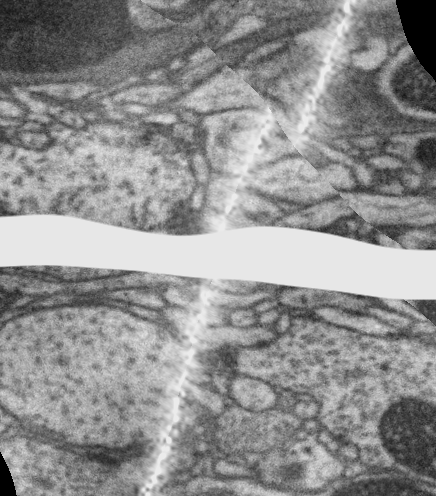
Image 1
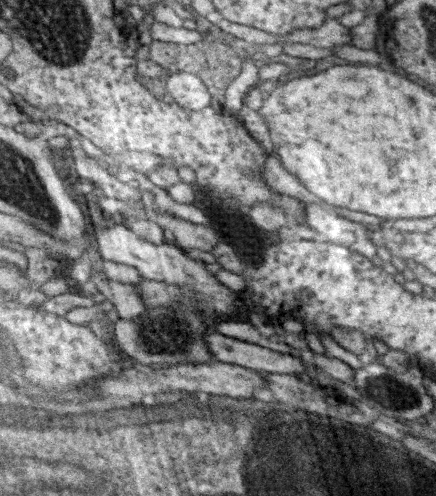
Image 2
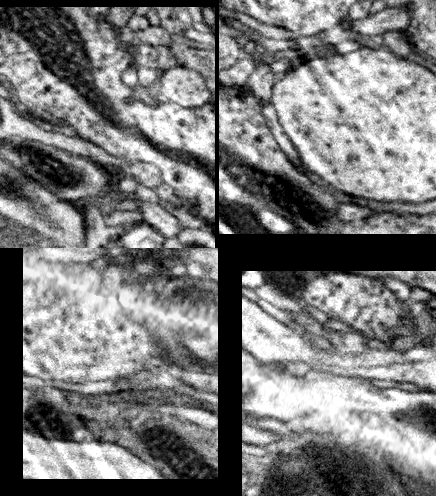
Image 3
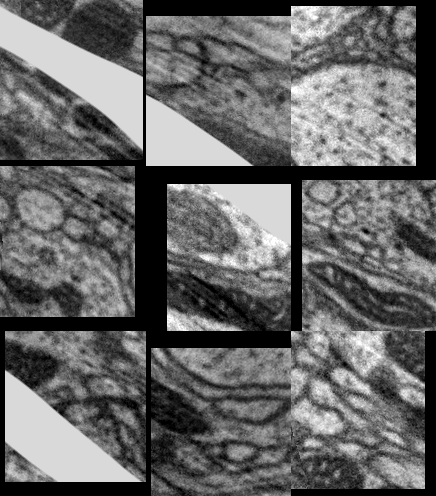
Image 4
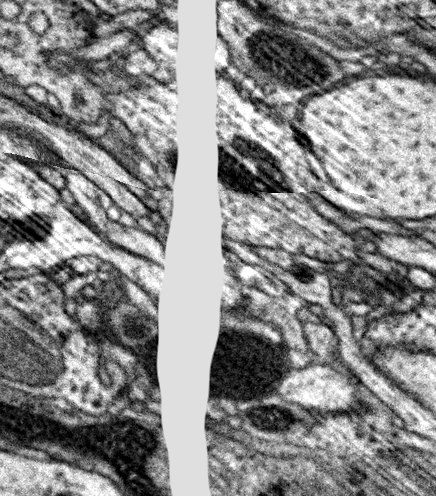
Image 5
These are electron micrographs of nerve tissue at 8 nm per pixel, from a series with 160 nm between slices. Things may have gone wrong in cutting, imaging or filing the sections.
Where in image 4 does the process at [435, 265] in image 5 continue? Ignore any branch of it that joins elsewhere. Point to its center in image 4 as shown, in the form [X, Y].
[260, 410]

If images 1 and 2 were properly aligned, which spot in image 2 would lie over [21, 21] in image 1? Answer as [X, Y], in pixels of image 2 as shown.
[346, 487]

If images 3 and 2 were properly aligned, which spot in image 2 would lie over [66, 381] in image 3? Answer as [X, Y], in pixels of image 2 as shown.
[51, 401]

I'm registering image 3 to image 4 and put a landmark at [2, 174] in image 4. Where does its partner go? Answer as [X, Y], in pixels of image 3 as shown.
[141, 38]

